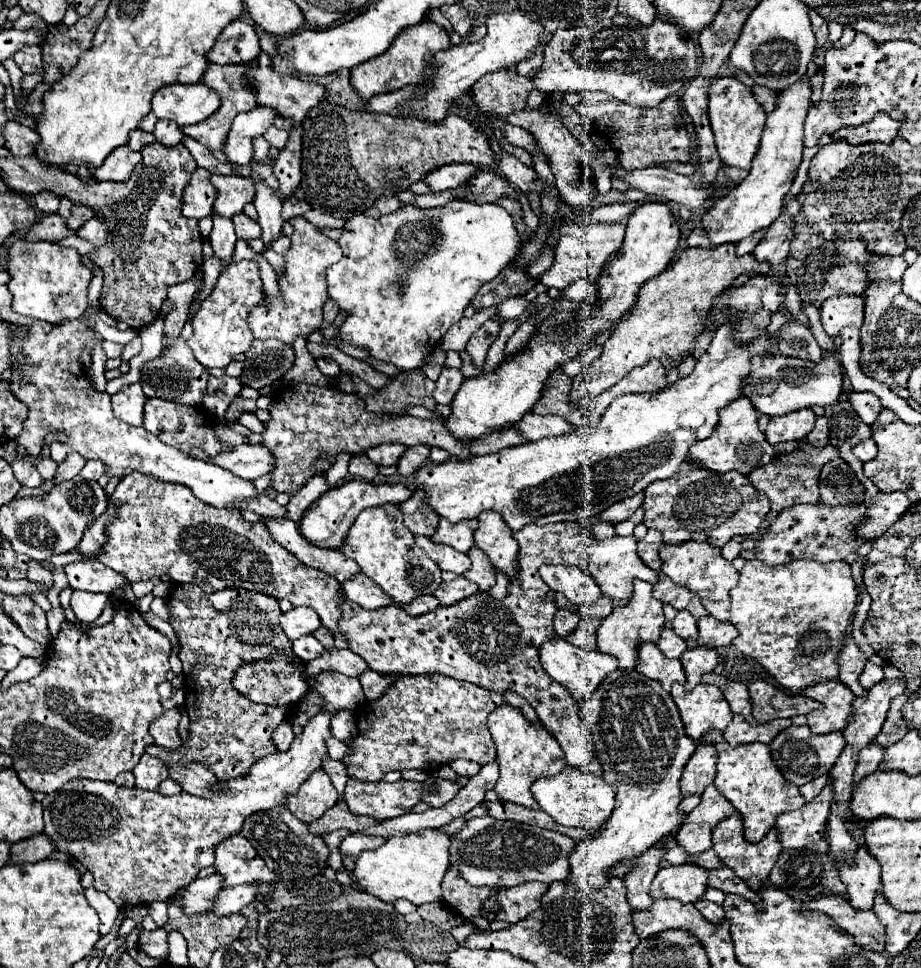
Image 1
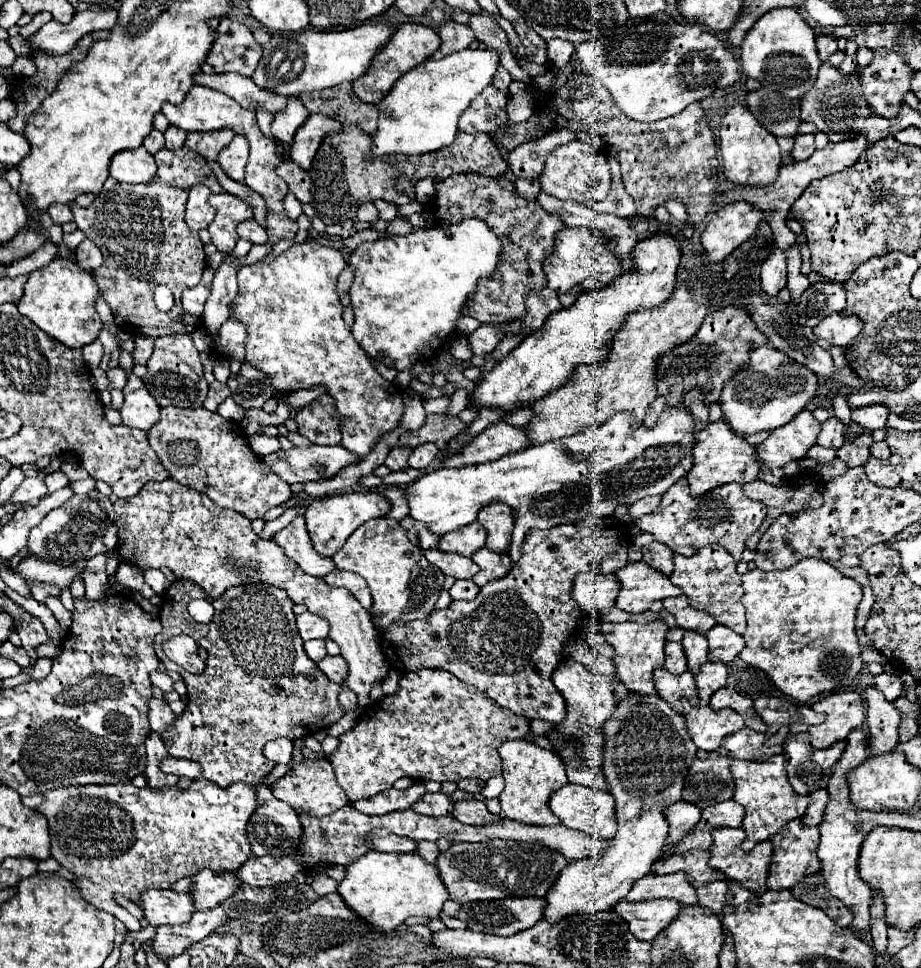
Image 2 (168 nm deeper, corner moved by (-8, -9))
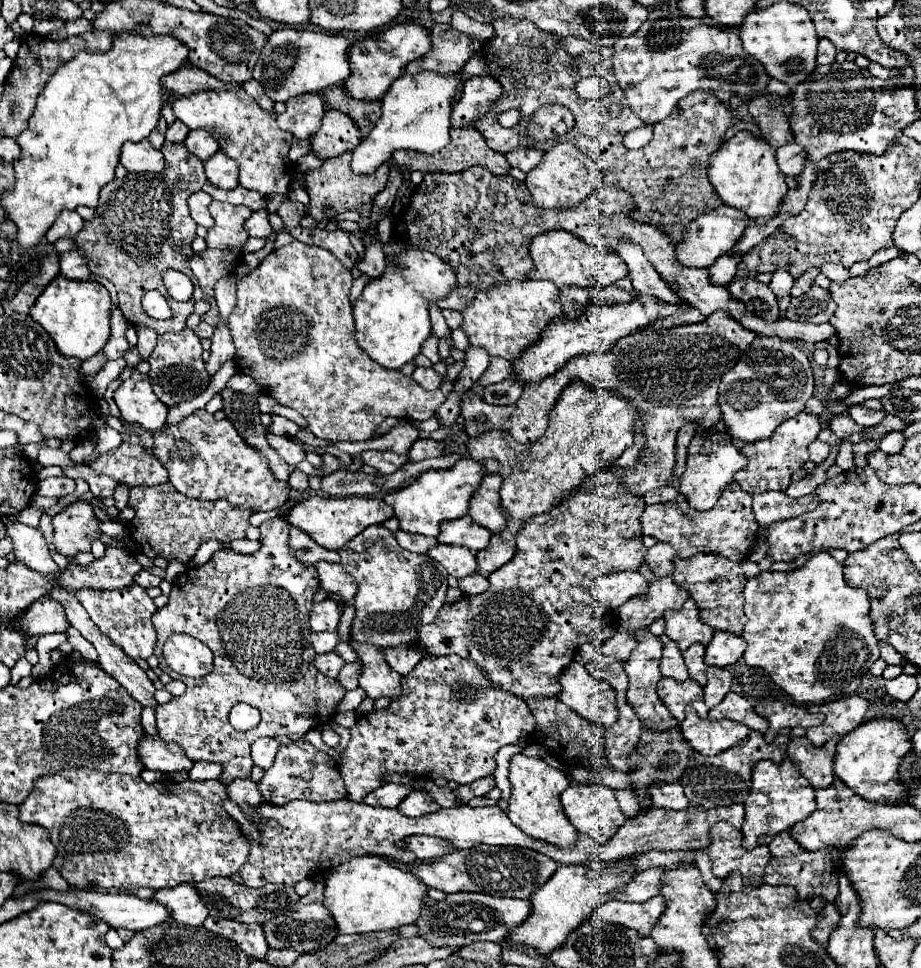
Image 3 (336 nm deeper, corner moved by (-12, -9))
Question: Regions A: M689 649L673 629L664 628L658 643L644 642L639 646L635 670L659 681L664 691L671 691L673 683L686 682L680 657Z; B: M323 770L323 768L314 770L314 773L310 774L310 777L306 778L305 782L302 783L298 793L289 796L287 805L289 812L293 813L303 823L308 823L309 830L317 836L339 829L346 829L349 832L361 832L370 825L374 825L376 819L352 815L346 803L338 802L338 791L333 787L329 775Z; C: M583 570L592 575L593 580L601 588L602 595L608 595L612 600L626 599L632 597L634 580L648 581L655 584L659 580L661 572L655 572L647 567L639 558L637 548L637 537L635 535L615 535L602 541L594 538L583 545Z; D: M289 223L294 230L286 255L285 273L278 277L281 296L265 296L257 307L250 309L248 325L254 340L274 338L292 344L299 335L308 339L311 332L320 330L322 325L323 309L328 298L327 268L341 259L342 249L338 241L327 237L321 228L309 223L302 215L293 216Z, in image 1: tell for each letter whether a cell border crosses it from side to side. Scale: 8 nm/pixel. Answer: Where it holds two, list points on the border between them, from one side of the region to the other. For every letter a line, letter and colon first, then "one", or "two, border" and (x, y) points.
A: two, border (656, 643), (656, 646), (667, 657), (679, 659)
B: two, border (337, 802), (322, 816), (308, 824)
C: one
D: one

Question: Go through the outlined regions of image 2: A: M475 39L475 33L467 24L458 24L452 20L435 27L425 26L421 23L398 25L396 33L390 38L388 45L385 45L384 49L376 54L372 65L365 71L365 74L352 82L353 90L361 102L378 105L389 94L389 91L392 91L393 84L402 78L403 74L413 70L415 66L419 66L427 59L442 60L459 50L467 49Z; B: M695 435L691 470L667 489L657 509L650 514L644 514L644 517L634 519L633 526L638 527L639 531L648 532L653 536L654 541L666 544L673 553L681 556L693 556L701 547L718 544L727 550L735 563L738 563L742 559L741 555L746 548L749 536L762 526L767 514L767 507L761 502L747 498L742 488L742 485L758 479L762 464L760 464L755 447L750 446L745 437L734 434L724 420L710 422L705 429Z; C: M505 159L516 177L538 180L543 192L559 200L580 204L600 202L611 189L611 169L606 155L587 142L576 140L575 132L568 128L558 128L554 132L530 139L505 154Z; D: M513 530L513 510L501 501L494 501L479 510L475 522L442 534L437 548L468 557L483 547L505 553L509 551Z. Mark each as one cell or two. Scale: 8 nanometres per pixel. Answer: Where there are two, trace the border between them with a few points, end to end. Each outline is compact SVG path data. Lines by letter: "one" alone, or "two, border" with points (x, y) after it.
A: two, border (435, 27), (439, 44), (429, 56), (430, 58)
B: two, border (684, 477), (689, 492), (695, 497), (725, 483), (736, 482), (742, 484)
C: two, border (575, 139), (557, 145), (547, 155), (542, 170), (538, 174), (538, 179)
D: two, border (476, 521), (484, 528), (485, 546)

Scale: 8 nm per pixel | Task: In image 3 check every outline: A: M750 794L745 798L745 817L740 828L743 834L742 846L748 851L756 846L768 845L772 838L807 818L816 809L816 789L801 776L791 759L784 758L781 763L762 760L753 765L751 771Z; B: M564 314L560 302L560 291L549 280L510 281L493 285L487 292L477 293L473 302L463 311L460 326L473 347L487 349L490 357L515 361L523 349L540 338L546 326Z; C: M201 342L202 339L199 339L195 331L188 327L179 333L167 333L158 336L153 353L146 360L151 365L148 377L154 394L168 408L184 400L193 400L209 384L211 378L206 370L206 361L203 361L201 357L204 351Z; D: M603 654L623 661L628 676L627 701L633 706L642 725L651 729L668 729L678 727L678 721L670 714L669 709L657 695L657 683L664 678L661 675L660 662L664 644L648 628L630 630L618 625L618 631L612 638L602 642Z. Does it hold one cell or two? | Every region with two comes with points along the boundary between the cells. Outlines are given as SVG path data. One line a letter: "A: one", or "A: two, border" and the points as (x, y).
A: one
B: one
C: one
D: two, border (617, 631), (629, 634), (636, 642), (628, 657), (623, 661)

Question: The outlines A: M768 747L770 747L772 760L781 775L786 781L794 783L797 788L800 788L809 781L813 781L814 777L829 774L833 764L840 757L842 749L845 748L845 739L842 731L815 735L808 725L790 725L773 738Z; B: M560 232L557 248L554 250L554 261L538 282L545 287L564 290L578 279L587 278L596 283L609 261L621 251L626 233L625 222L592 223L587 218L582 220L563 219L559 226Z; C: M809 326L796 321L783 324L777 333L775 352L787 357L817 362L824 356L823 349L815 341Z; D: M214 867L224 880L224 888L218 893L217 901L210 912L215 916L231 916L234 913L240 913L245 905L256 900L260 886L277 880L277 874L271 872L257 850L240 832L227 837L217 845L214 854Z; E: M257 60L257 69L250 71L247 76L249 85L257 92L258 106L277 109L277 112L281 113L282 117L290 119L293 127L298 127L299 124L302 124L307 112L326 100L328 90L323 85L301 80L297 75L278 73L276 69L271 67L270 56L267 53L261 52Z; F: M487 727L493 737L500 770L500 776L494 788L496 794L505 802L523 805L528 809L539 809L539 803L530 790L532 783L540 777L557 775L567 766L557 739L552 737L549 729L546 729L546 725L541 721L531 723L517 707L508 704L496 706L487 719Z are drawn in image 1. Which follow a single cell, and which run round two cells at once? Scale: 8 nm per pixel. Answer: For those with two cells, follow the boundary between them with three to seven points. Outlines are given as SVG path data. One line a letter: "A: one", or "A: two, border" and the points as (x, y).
A: one
B: one
C: one
D: two, border (266, 882), (252, 880), (224, 888)
E: one
F: one

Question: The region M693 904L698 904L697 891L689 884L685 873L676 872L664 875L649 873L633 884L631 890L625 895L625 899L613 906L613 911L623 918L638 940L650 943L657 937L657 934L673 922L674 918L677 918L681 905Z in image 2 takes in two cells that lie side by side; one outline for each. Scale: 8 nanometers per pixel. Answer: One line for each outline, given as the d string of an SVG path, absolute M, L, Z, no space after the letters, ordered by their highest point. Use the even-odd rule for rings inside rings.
M649 873L639 878L625 895L629 902L643 902L654 899L672 899L681 905L698 904L696 888L689 884L685 873L658 875Z
M668 898L643 902L623 899L613 906L613 911L628 924L632 934L649 943L677 918L680 910L681 903Z

